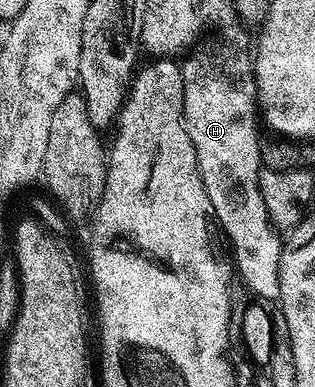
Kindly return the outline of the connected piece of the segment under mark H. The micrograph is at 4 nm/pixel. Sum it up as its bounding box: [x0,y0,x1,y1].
[181,25,284,303]

